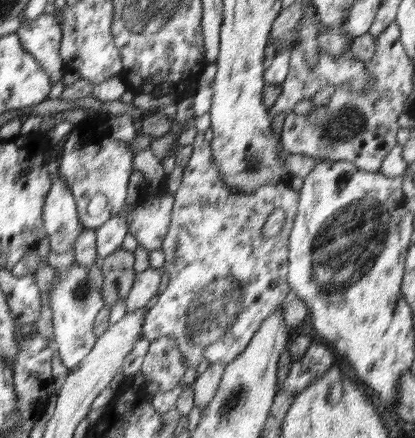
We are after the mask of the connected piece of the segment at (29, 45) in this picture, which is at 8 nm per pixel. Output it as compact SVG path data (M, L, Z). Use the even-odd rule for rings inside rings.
M42 13L38 18L22 23L15 33L22 48L48 73L54 87L63 76L63 62L59 55L62 33L56 16Z

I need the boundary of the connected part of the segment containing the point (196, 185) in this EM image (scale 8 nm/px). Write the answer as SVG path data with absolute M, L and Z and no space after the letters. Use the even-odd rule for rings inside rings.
M210 128L200 134L196 132L191 144L193 152L184 169L180 186L173 196L171 222L161 246L165 254L165 263L161 270L170 276L169 283L162 294L158 295L156 304L147 312L141 332L141 336L148 340L171 336L176 341L182 359L192 368L197 368L203 359L209 363L222 362L225 365L236 360L252 340L260 323L291 292L287 283L288 237L298 212L299 192L284 183L265 184L252 194L235 193L222 180L214 165L210 148L212 136ZM274 208L284 210L285 224L278 235L266 239L263 226Z

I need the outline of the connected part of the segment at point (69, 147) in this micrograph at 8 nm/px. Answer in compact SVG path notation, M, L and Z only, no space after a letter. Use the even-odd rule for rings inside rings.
M76 130L67 134L68 140L63 145L62 162L59 167L59 178L62 179L69 188L76 202L78 203L79 220L82 226L88 229L98 229L102 227L110 218L123 213L126 205L128 183L133 173L134 152L126 142L114 140L114 138L104 138L100 142L86 142L84 144L82 134ZM102 194L104 204L102 212L90 212L90 202L94 196Z

